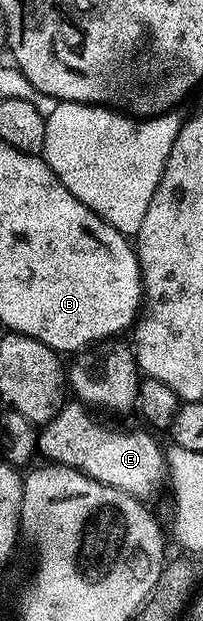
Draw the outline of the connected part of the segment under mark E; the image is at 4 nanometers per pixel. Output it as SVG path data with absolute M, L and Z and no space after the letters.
M66 401L50 422L40 427L37 450L49 464L78 470L96 482L127 492L133 498L150 500L167 486L167 454L145 430L112 430L96 422L80 401Z

